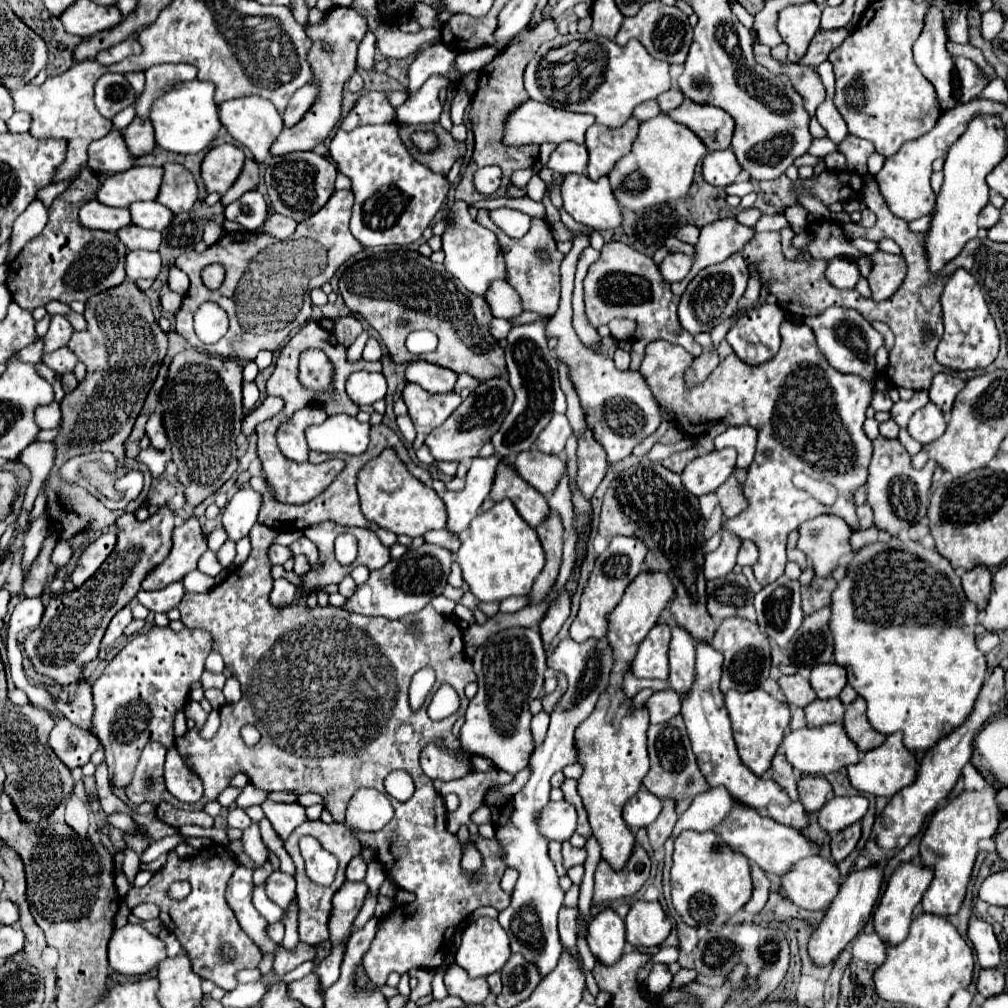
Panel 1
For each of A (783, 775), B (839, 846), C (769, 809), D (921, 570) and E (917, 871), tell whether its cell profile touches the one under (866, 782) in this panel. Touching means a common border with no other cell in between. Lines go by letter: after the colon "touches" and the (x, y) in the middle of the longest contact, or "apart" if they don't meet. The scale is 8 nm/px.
A: apart
B: apart
C: apart
D: touches (902, 740)
E: apart

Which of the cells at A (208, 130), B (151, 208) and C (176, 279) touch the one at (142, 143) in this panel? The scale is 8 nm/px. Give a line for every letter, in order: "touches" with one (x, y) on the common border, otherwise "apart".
A: touches (152, 131)
B: apart
C: apart

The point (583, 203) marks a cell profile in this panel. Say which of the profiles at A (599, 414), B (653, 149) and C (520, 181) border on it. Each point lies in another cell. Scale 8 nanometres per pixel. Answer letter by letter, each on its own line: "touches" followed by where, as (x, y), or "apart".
A: touches (577, 221)
B: touches (613, 194)
C: apart

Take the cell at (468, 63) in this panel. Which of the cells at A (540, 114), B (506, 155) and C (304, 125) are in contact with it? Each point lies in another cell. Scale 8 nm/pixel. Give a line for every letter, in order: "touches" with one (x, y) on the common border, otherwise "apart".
A: apart
B: touches (489, 62)
C: apart

